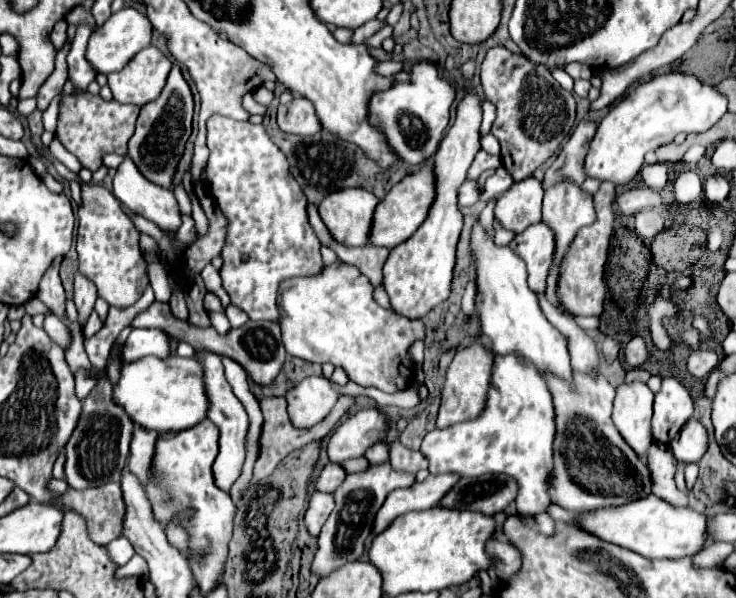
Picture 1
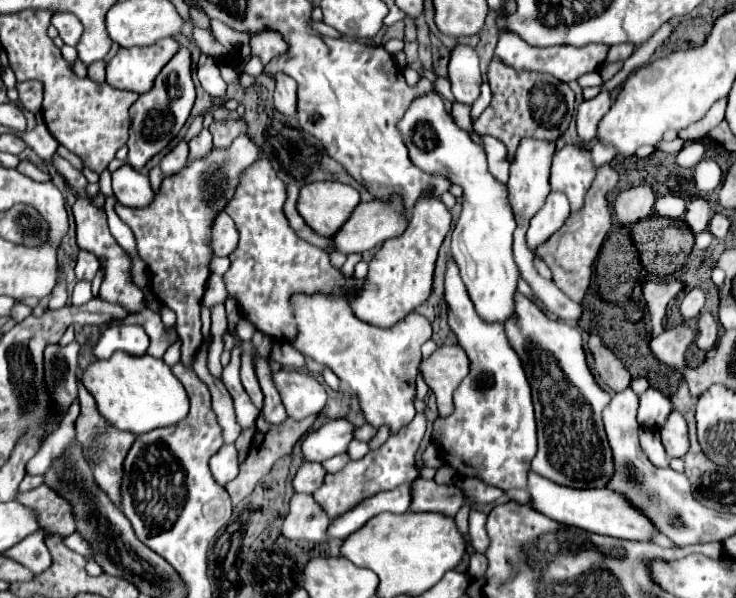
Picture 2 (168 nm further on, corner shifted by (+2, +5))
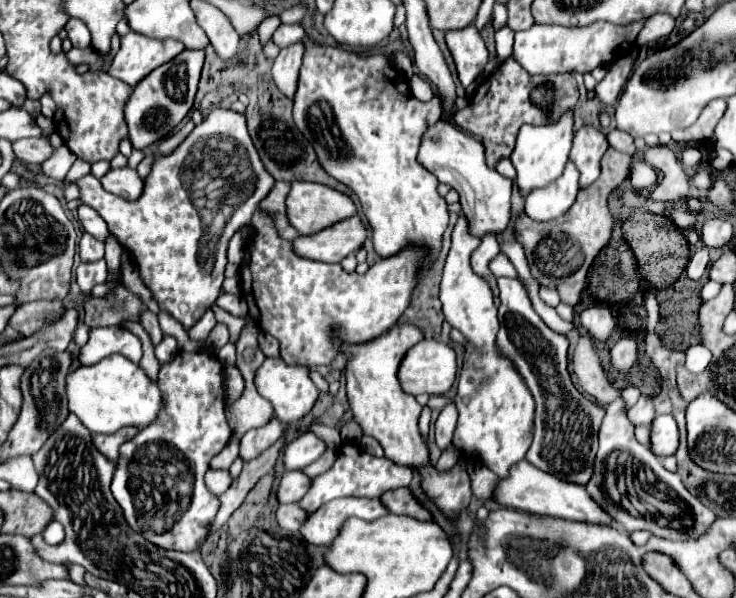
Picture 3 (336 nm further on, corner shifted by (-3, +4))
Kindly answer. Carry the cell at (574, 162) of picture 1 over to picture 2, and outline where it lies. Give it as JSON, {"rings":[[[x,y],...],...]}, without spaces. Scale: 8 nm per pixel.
{"rings":[[[600,91],[600,95],[596,95],[590,101],[584,101],[578,107],[576,113],[576,125],[578,125],[578,137],[580,143],[586,147],[594,137],[596,137],[596,127],[600,123],[600,119],[608,113],[610,109],[610,93],[608,91]]]}

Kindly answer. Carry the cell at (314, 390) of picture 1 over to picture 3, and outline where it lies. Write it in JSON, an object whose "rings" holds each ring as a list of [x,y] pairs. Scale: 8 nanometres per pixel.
{"rings":[[[265,358],[265,362],[255,372],[255,386],[257,386],[257,392],[273,404],[275,416],[285,424],[301,420],[313,408],[313,404],[319,396],[317,386],[309,378],[309,368],[307,366],[289,366],[281,358]]]}

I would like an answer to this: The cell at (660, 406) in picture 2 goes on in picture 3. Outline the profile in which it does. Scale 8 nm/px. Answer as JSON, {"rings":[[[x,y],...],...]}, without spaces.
{"rings":[[[641,396],[639,398],[639,402],[627,412],[629,414],[629,420],[633,422],[633,424],[651,424],[651,420],[653,420],[653,416],[655,416],[655,410],[653,410],[653,404],[651,404],[651,398],[645,398],[645,396]]]}

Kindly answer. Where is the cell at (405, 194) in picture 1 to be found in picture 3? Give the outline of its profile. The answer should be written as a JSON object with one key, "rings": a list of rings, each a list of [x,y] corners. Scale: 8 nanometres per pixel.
{"rings":[[[357,216],[341,220],[317,234],[299,236],[293,240],[293,250],[301,258],[319,260],[319,262],[341,262],[353,250],[363,246],[367,228],[359,222]]]}

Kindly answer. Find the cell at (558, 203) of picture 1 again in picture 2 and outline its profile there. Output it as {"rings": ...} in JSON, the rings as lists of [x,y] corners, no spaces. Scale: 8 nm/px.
{"rings":[[[566,145],[552,159],[550,187],[570,199],[570,211],[578,213],[584,207],[584,195],[592,185],[596,171],[590,161],[588,149]]]}

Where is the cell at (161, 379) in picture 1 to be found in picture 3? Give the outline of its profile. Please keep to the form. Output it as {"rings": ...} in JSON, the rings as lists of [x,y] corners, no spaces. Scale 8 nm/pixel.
{"rings":[[[111,354],[97,364],[79,366],[67,378],[67,406],[89,432],[113,434],[123,426],[143,428],[151,424],[163,406],[157,382],[151,382],[145,372],[121,354]]]}

